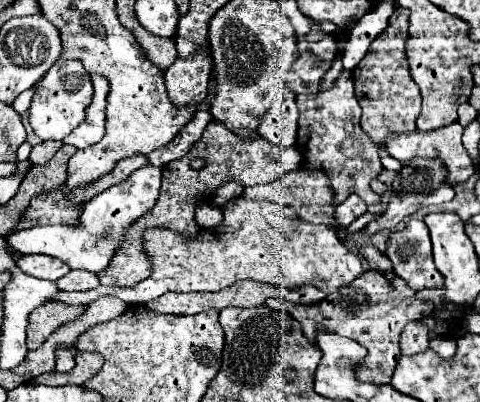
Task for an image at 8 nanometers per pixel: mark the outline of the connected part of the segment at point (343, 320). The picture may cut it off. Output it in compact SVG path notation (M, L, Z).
M380 270L362 272L356 280L342 286L338 294L340 294L340 302L346 304L344 308L336 306L336 300L332 294L328 294L324 300L314 304L296 304L296 302L286 302L284 298L268 298L266 304L292 314L302 324L302 330L312 344L316 344L318 340L318 326L324 326L326 332L334 332L338 336L356 340L360 346L368 350L364 362L356 366L356 378L372 384L388 384L392 378L394 366L400 358L398 338L400 338L402 326L406 326L406 322L410 320L424 318L426 314L430 314L430 304L418 302L414 298L414 290L406 284L406 280L402 280L396 274L392 280L388 280L388 276Z

